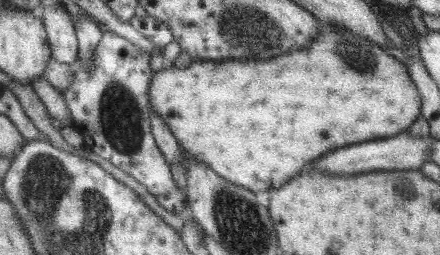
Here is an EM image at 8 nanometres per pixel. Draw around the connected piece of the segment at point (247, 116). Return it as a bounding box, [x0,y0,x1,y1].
[149,24,422,194]

